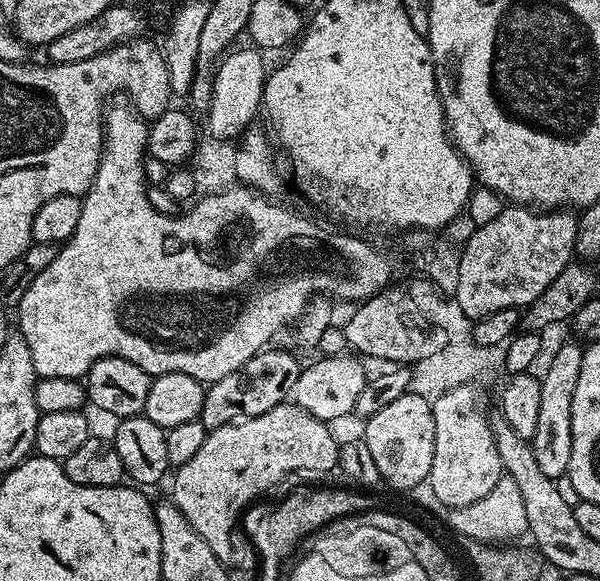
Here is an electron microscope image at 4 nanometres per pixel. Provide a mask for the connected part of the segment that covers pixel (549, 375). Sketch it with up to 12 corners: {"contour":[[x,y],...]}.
{"contour":[[584,346],[553,352],[540,378],[538,468],[567,475]]}

